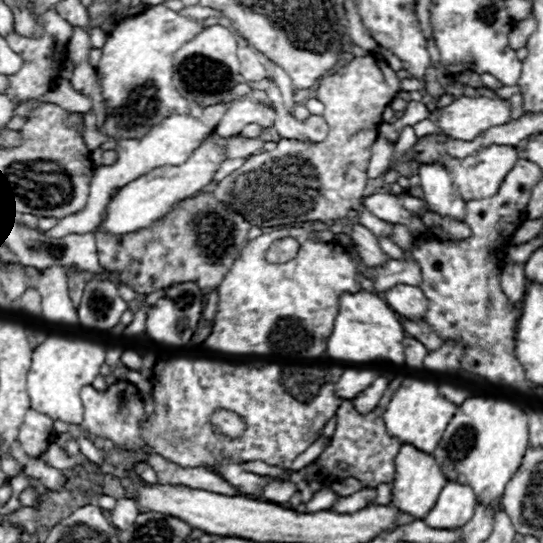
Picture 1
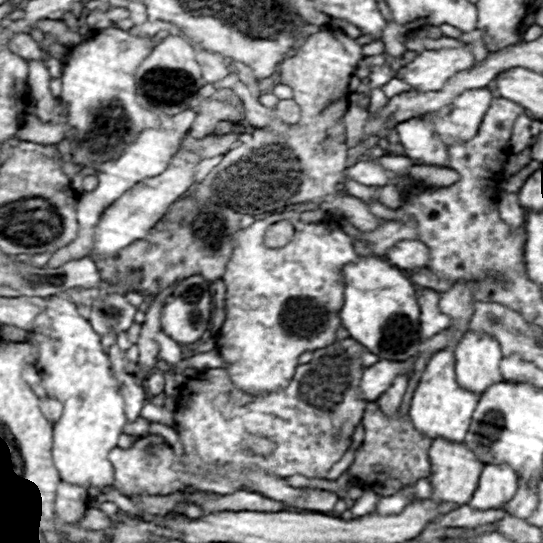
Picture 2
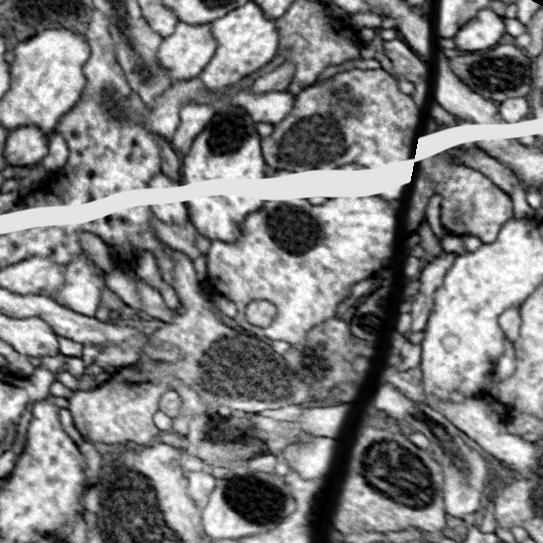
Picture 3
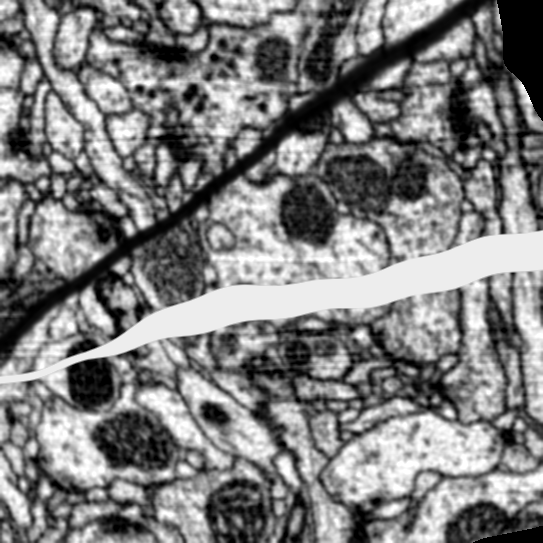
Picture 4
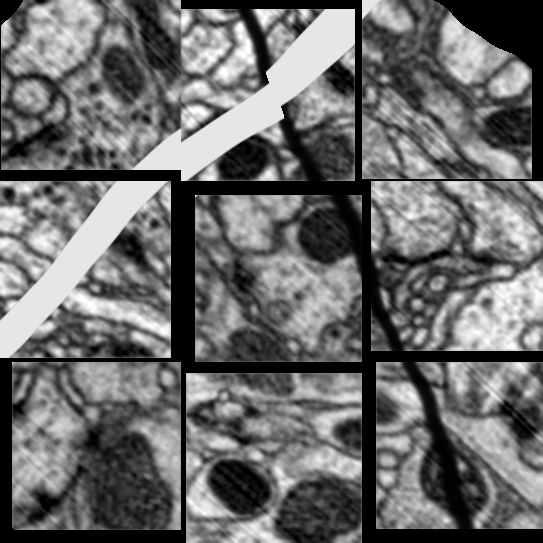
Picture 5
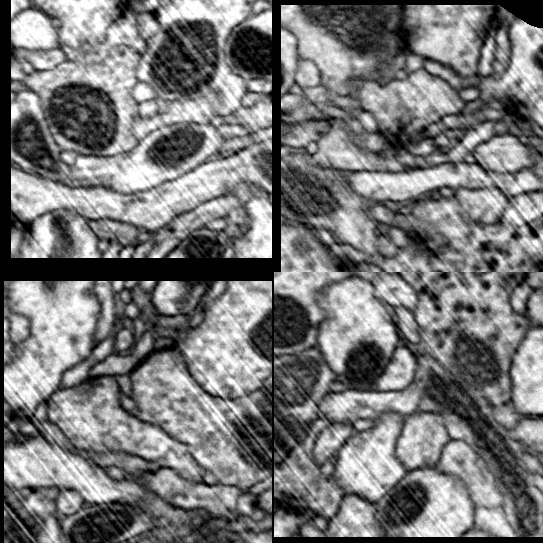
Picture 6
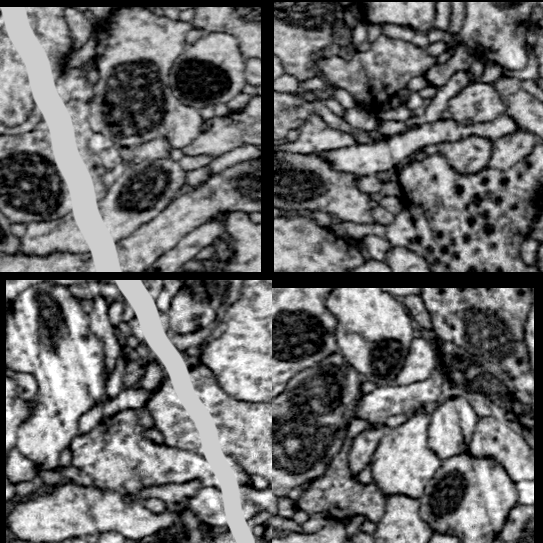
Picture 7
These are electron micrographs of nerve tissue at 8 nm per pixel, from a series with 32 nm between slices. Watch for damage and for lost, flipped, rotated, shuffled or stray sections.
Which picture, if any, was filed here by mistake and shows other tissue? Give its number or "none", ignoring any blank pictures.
none

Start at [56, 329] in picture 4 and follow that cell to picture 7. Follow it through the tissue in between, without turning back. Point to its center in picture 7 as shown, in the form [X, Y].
[256, 72]

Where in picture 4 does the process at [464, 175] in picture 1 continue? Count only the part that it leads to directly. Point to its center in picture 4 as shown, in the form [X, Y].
[112, 96]

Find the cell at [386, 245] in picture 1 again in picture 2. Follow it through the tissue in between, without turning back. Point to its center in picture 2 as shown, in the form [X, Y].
[380, 210]

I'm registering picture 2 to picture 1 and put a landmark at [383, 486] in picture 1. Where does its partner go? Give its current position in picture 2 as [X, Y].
[422, 480]

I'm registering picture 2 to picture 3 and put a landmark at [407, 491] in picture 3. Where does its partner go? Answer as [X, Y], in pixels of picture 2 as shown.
[13, 214]

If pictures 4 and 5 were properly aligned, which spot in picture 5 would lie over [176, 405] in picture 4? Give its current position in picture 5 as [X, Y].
[323, 452]

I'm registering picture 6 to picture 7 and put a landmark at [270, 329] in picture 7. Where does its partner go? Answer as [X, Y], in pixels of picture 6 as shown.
[243, 329]

